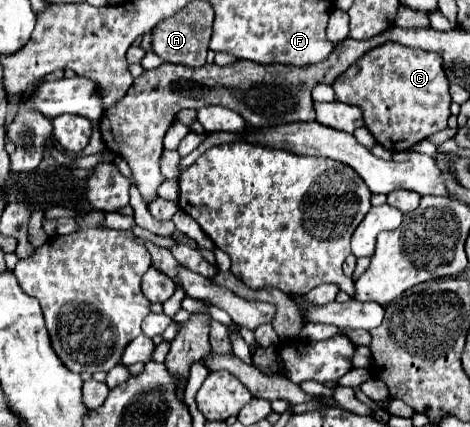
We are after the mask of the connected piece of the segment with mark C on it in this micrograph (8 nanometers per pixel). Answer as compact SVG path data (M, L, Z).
M395 41L369 49L333 83L333 89L337 101L363 109L365 127L379 145L393 153L407 151L415 143L445 129L451 115L449 79L443 69L442 57Z

